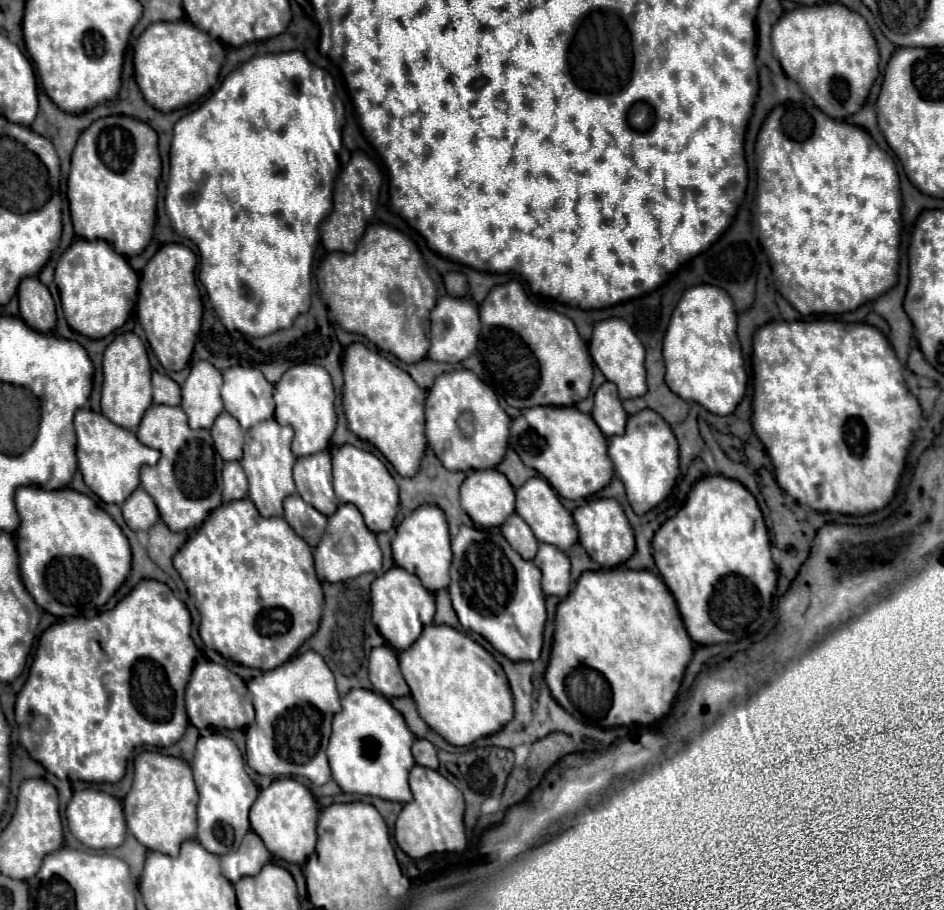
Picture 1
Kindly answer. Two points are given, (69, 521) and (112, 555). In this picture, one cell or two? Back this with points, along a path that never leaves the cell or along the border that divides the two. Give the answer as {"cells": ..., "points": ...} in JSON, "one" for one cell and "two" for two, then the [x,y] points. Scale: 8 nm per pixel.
{"cells":"one","points":[[83,541],[111,551]]}

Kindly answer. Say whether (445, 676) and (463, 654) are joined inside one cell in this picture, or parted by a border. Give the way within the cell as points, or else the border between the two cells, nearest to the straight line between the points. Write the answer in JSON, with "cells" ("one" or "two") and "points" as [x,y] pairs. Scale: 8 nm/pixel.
{"cells":"one","points":[[451,666]]}

